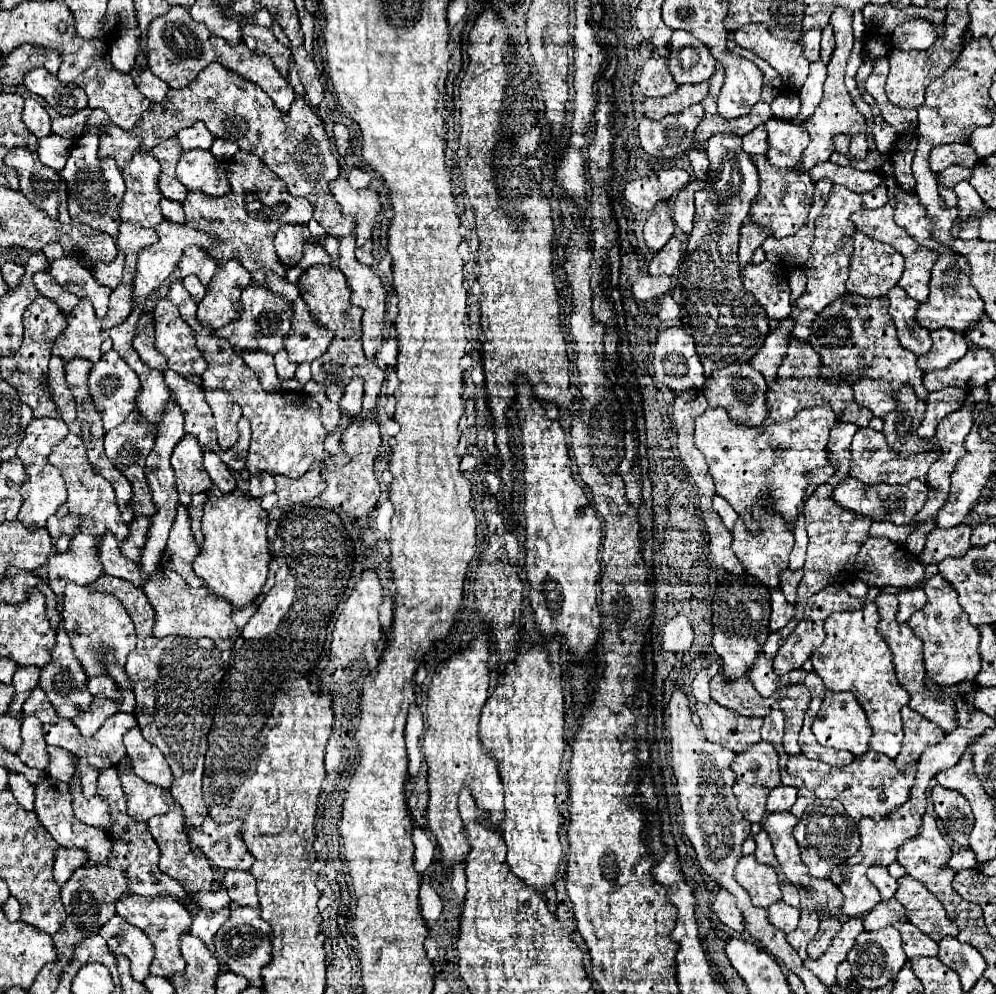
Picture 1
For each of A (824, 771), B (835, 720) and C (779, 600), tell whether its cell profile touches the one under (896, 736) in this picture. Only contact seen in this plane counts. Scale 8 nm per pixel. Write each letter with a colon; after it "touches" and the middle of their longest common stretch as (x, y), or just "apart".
A: touches (881, 753)
B: touches (862, 709)
C: apart

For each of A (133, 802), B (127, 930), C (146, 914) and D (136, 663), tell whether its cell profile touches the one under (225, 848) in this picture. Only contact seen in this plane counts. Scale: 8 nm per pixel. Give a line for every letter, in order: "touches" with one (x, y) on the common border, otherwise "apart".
A: apart
B: apart
C: apart
D: touches (198, 826)

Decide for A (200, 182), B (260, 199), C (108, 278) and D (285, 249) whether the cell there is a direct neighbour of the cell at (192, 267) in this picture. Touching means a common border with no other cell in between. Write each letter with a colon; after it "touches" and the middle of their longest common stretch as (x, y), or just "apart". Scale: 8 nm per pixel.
A: apart
B: touches (210, 257)
C: apart
D: apart

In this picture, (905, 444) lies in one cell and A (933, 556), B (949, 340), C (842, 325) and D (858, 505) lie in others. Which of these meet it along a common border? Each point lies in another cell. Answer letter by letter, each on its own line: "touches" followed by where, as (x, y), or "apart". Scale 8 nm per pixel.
A: apart
B: apart
C: touches (896, 400)
D: apart

